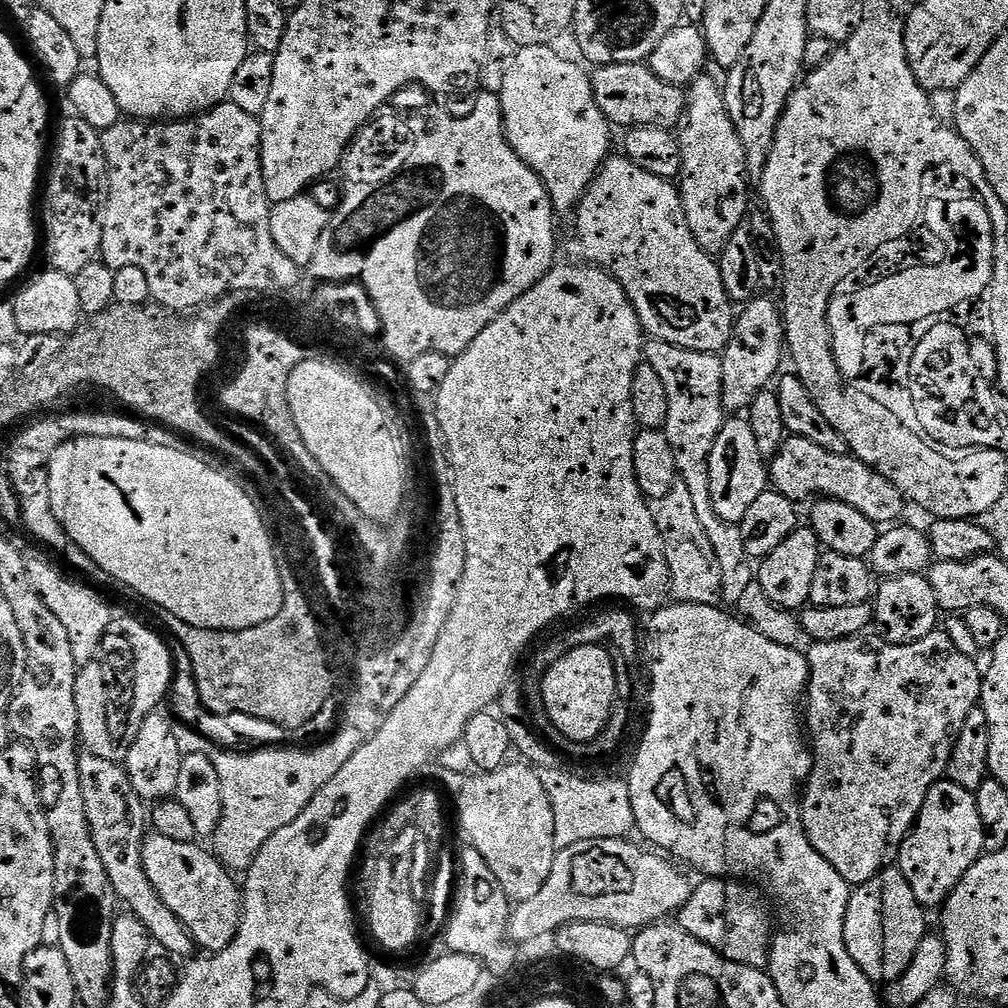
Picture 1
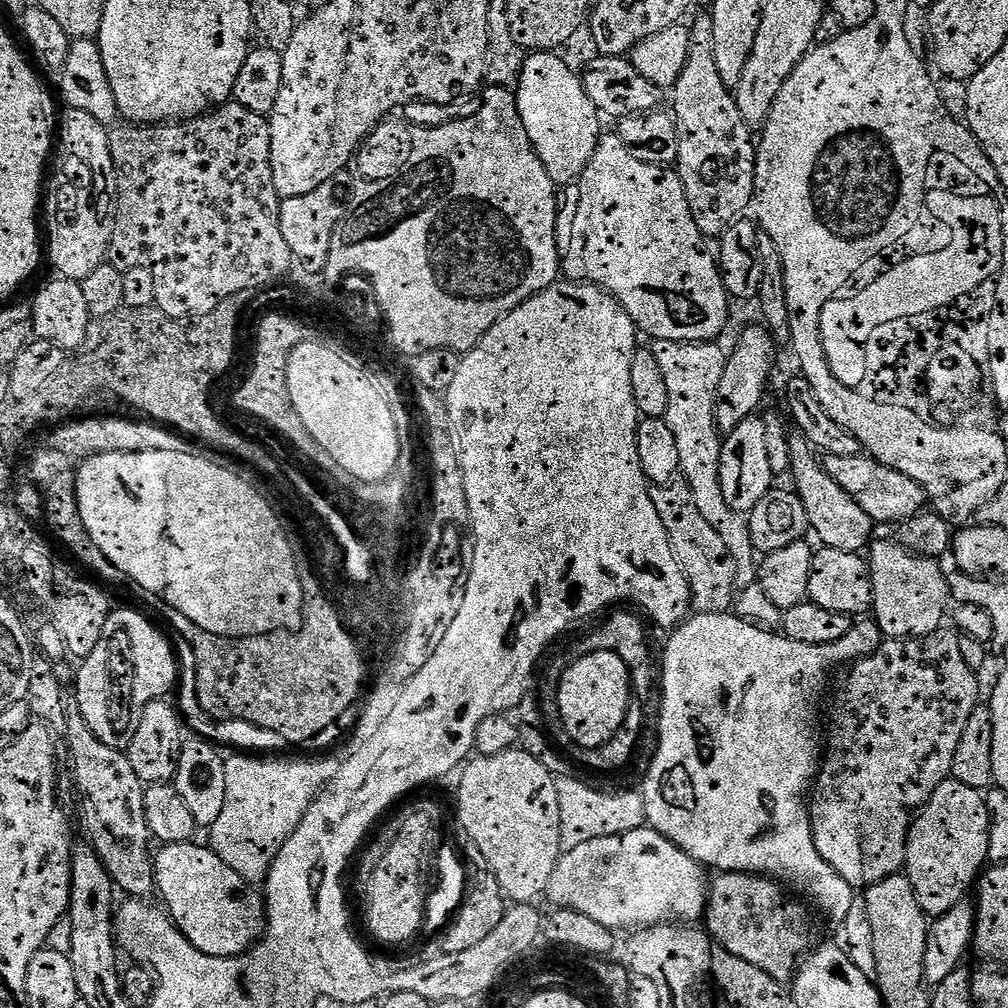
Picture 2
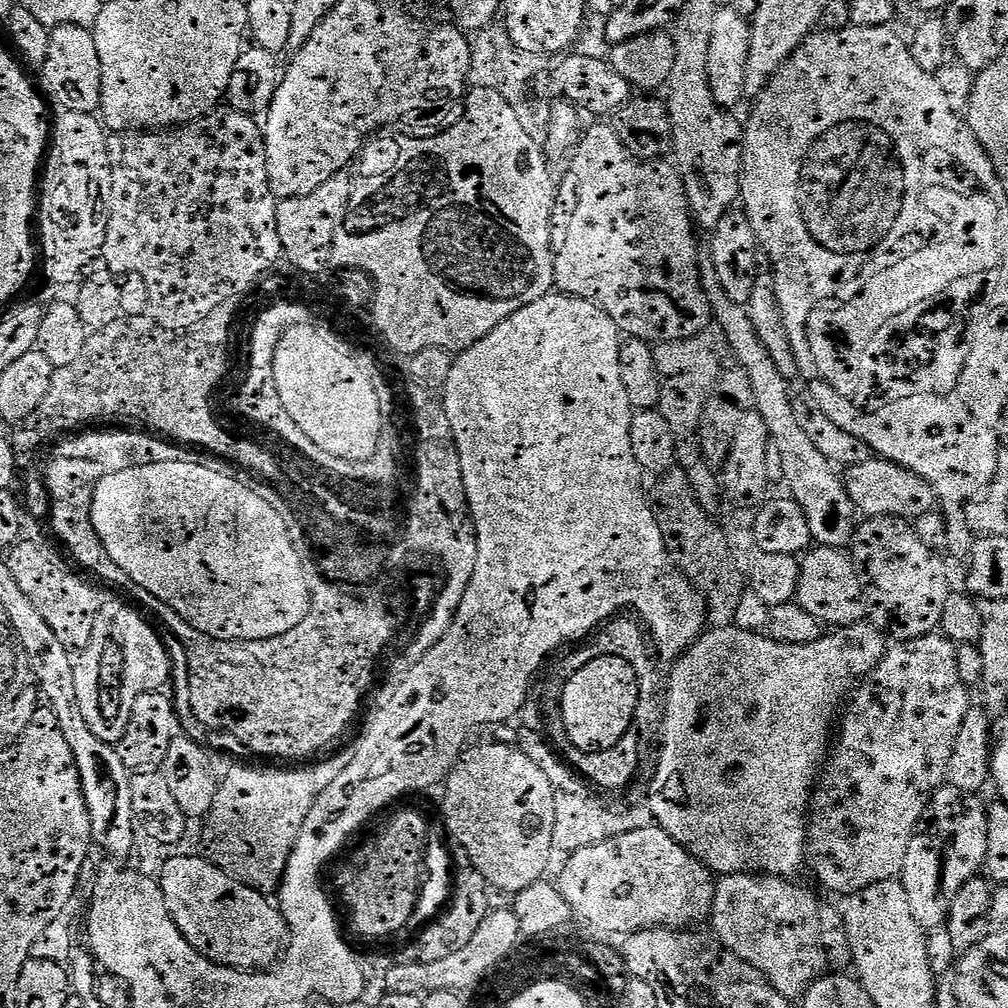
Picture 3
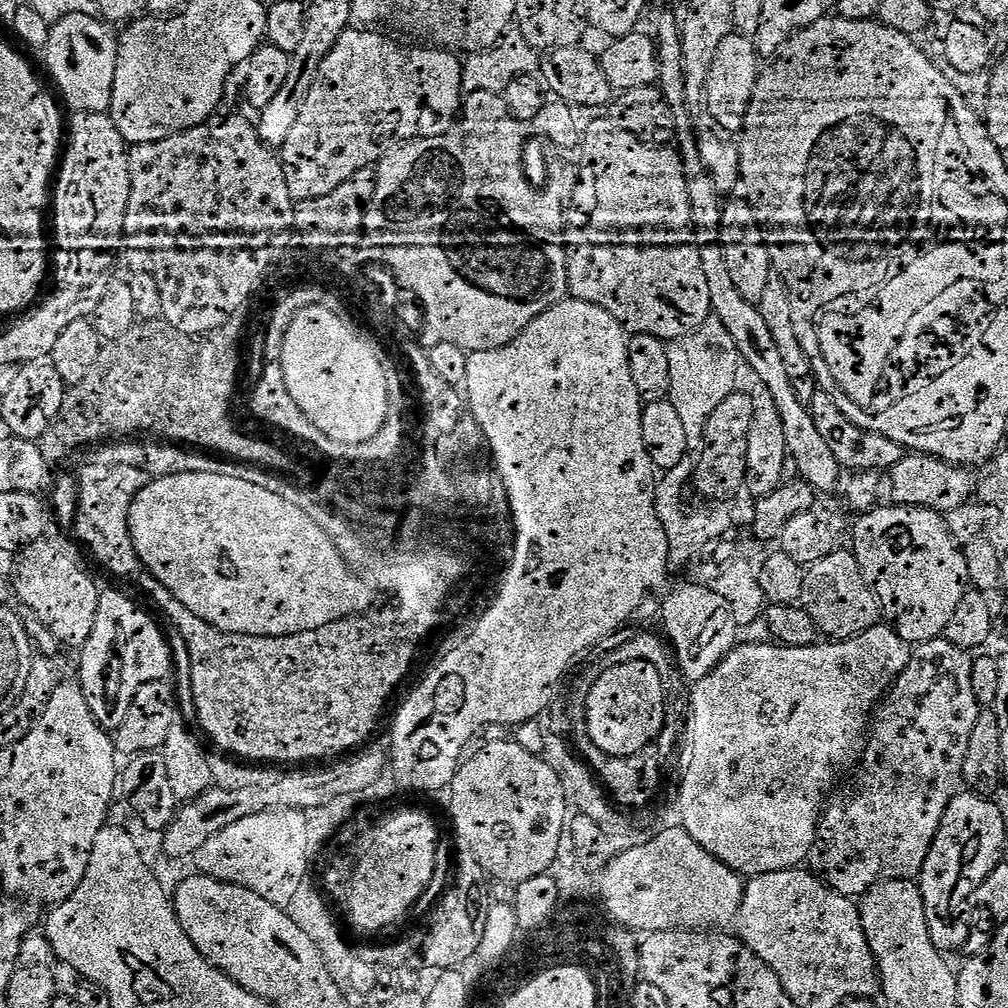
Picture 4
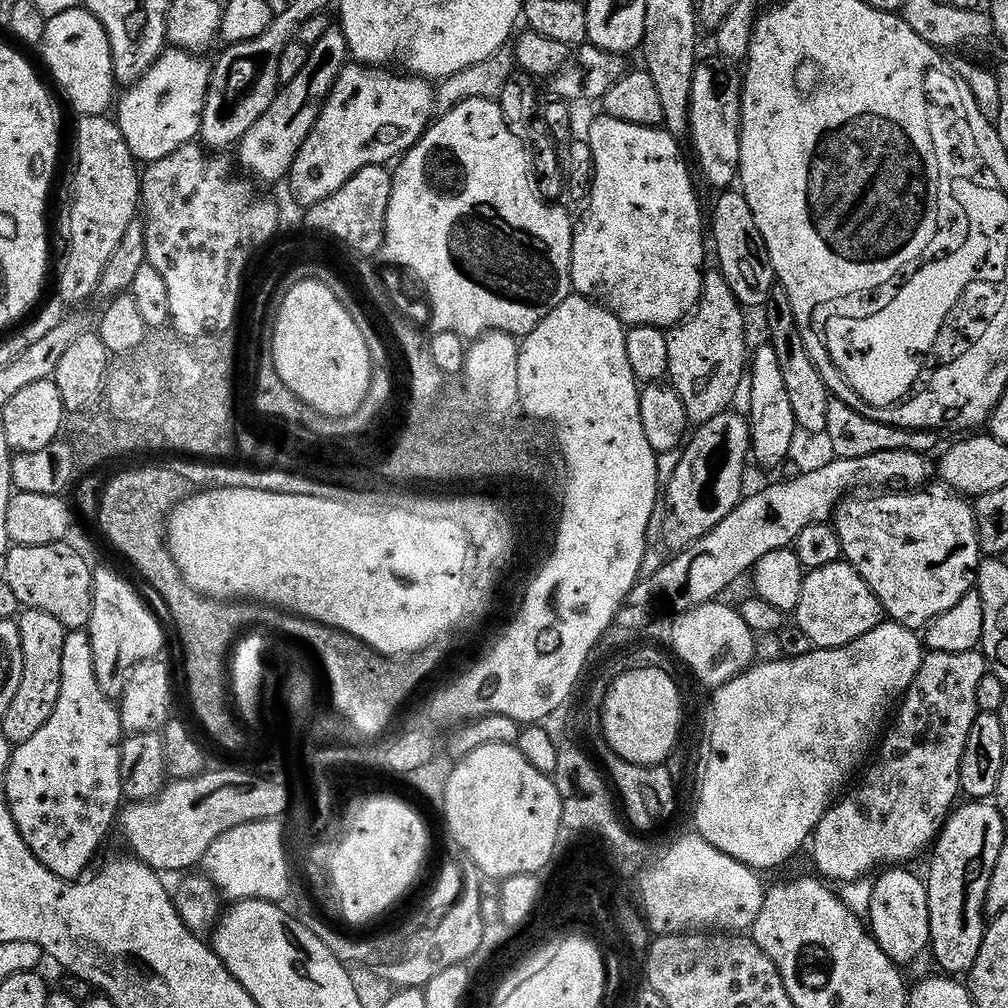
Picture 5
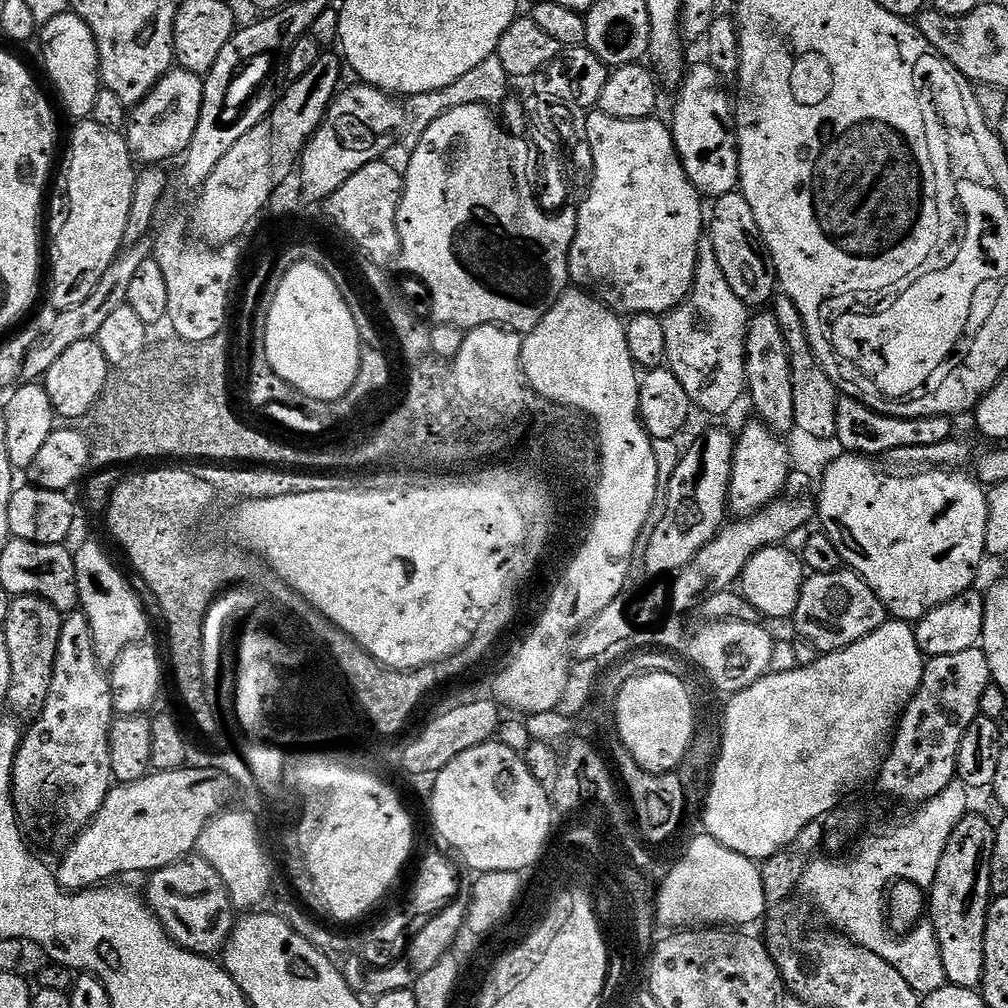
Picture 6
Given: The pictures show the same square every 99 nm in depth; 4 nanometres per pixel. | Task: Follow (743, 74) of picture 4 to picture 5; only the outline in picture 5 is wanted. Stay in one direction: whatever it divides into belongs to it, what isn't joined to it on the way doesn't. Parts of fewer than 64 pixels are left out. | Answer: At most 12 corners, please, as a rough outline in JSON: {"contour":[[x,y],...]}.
{"contour":[[701,63],[688,110],[715,190],[740,170],[739,75]]}

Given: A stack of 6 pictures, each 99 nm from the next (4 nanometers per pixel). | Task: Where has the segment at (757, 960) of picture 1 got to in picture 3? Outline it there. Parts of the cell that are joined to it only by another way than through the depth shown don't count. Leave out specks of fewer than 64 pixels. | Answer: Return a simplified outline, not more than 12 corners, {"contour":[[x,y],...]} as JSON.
{"contour":[[721,875],[715,939],[795,1001],[850,949],[841,909]]}

